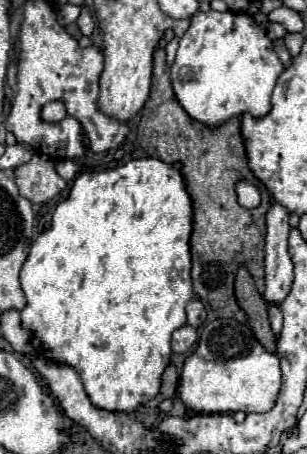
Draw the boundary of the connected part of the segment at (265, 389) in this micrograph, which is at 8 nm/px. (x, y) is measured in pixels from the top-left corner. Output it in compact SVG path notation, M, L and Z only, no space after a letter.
M214 320L202 328L196 350L184 360L180 382L176 386L176 396L186 404L186 408L200 414L228 414L228 412L268 412L274 406L276 394L280 392L280 360L266 352L264 346L254 338L252 330L236 320Z

